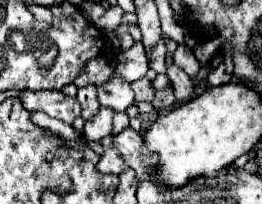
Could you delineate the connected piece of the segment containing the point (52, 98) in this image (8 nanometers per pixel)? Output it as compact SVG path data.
M27 90L21 94L21 102L29 112L45 112L51 118L59 118L67 124L73 124L73 120L81 115L81 108L76 97L65 95L58 90L41 90L33 92Z

